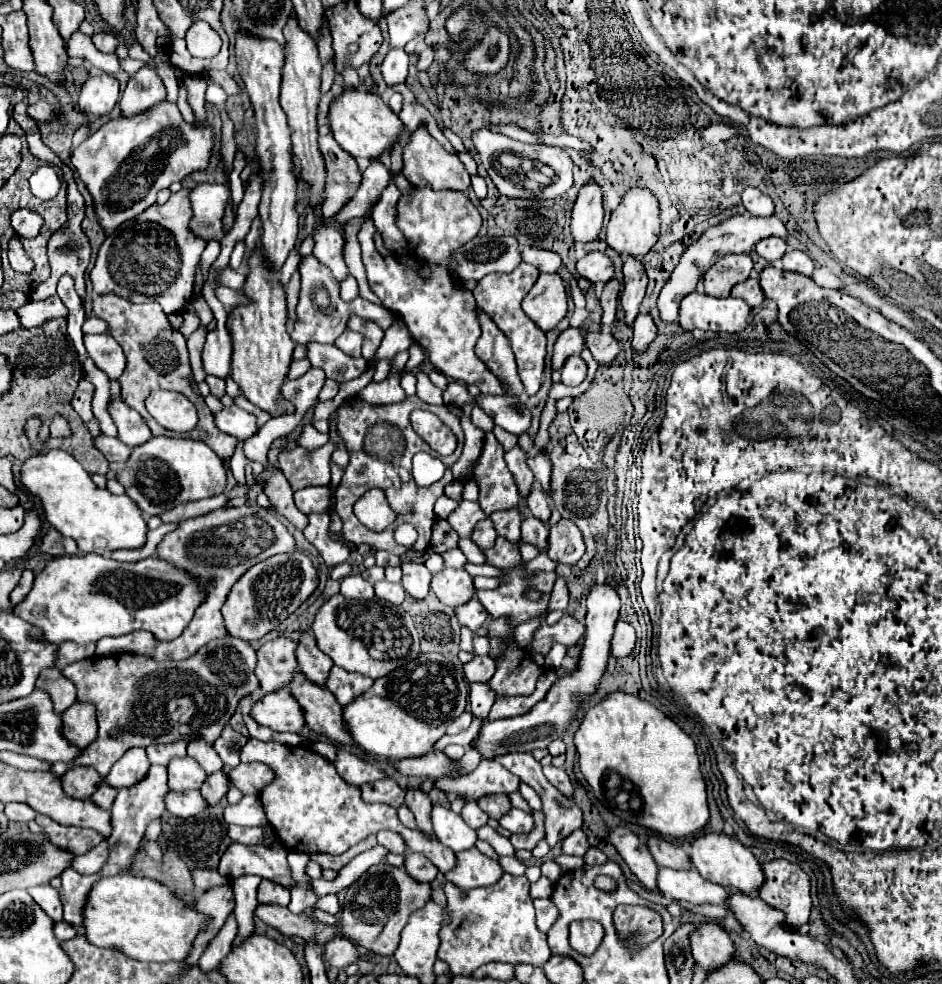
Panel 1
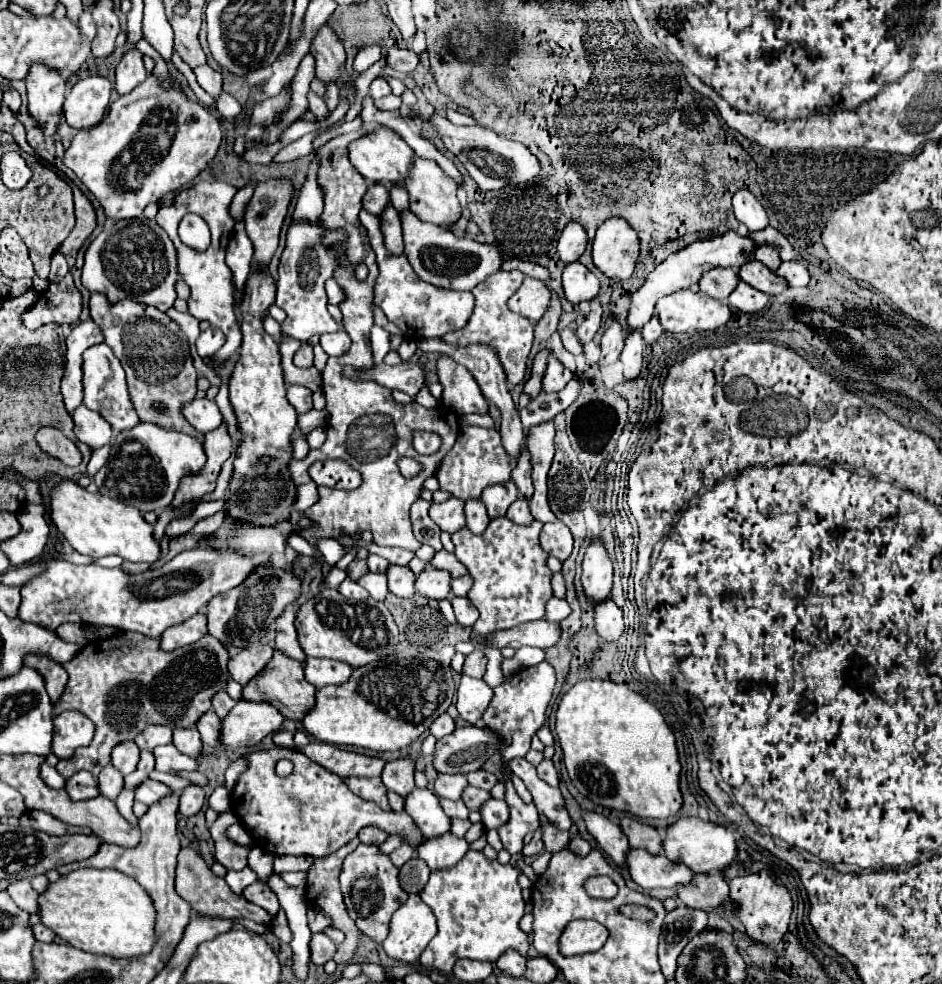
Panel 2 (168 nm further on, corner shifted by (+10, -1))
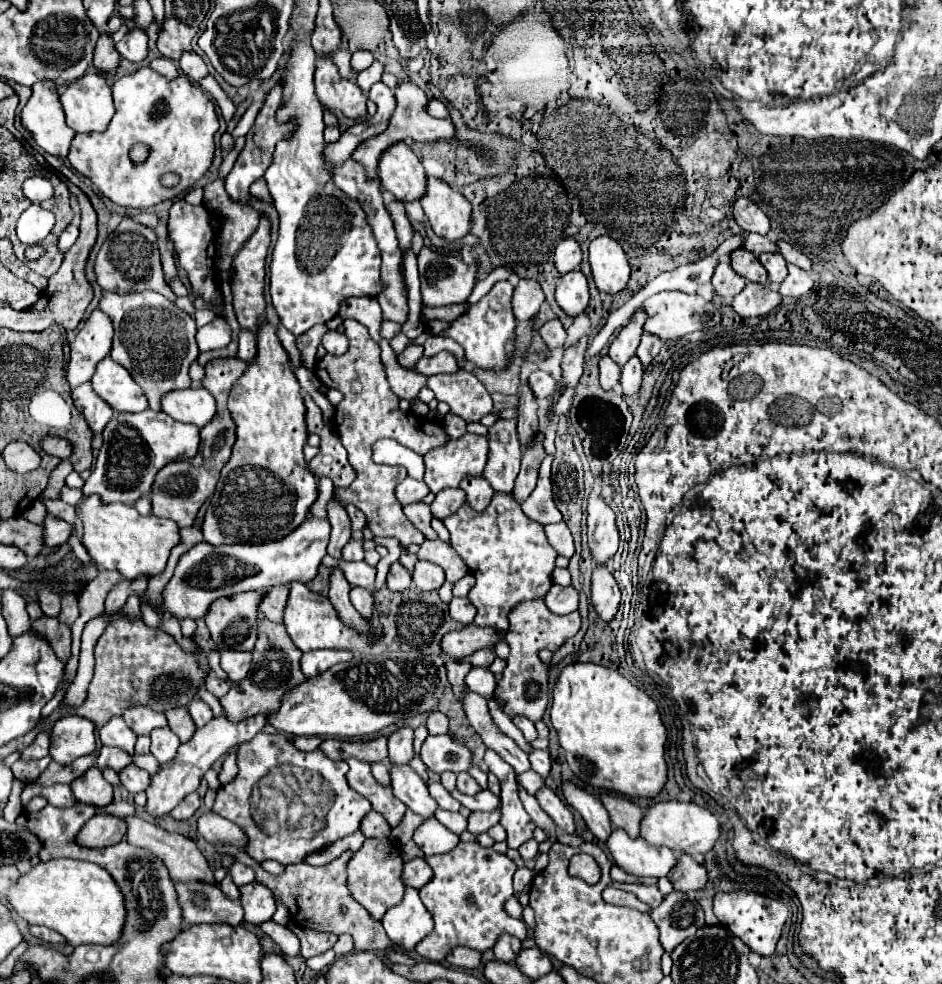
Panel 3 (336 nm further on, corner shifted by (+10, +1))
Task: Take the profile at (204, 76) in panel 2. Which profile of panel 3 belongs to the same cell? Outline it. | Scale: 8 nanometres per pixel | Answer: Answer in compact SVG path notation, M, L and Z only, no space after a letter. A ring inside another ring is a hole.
M184 50L182 56L180 56L180 60L178 60L178 64L180 64L182 72L184 72L192 82L198 82L202 76L208 74L208 68L206 68L204 60L202 60L198 54L194 54L194 52L186 52L186 50Z

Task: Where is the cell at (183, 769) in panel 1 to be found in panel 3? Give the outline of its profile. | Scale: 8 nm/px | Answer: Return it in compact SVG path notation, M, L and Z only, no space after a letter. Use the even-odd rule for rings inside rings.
M154 728L154 732L150 734L152 736L152 746L150 746L150 752L156 756L156 760L162 764L162 762L170 762L176 752L178 752L178 746L180 746L180 740L178 736L168 728Z

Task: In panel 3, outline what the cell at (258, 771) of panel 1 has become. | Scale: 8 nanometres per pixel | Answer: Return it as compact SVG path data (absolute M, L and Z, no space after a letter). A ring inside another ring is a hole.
M134 754L132 760L134 760L134 764L138 764L144 770L148 770L150 774L158 770L158 760L154 760L152 754Z

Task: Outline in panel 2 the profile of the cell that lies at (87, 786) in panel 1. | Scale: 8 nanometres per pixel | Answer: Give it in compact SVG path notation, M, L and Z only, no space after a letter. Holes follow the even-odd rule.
M76 772L66 780L66 792L72 800L88 800L98 796L96 778L90 772Z

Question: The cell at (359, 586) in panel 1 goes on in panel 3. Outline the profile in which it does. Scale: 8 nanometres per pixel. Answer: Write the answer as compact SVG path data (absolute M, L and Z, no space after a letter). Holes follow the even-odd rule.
M352 588L350 590L350 600L352 600L354 608L362 614L362 618L368 620L372 616L374 600L372 600L372 594L366 588Z

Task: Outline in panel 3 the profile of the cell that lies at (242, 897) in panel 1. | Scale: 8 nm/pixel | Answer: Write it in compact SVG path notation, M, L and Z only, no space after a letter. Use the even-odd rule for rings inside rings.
M232 862L228 870L230 870L230 876L232 876L232 880L234 880L234 884L236 884L238 888L244 886L244 884L254 882L254 872L252 872L252 868L248 868L248 866L244 866L244 864Z

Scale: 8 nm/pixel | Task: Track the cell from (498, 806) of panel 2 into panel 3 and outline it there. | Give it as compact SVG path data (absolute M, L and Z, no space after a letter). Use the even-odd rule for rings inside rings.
M452 790L452 796L454 796L462 806L466 806L468 810L490 812L490 810L494 810L494 808L500 804L500 798L494 796L494 794L488 792L488 790L482 790L482 792L478 792L478 794L474 794L474 796L466 796L466 794L460 794L458 790Z

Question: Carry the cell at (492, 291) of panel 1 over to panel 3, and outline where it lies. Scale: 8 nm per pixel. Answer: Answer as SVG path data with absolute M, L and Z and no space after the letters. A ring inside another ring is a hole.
M496 282L492 290L476 304L472 304L462 316L458 316L450 330L444 336L456 340L464 352L466 360L474 362L478 368L484 370L502 370L508 366L506 362L506 344L514 338L516 318L512 314L512 284L510 282Z

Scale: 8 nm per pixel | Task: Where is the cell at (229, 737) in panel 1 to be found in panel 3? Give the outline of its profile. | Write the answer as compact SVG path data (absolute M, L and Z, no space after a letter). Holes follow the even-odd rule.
M192 698L190 704L188 704L188 712L190 712L196 728L202 728L202 726L206 726L212 720L212 710L210 710L210 706L204 700Z

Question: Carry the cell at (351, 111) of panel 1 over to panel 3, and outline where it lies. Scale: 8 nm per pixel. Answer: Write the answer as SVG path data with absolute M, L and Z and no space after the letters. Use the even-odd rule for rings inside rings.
M394 144L382 154L382 186L400 202L414 202L426 194L426 172L416 152L406 144Z

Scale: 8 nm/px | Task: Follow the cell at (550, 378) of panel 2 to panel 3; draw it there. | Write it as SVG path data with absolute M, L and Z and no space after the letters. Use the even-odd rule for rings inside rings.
M536 370L536 372L532 372L528 376L528 386L532 388L532 392L534 392L534 396L538 400L544 400L544 398L548 398L556 390L558 384L556 384L556 380L548 372Z

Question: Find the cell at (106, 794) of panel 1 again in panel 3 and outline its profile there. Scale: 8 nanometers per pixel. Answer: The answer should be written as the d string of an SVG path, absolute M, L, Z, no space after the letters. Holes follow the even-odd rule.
M102 746L98 752L98 768L102 766L112 766L116 772L122 770L122 766L132 762L132 756L120 748L110 748L110 746Z

